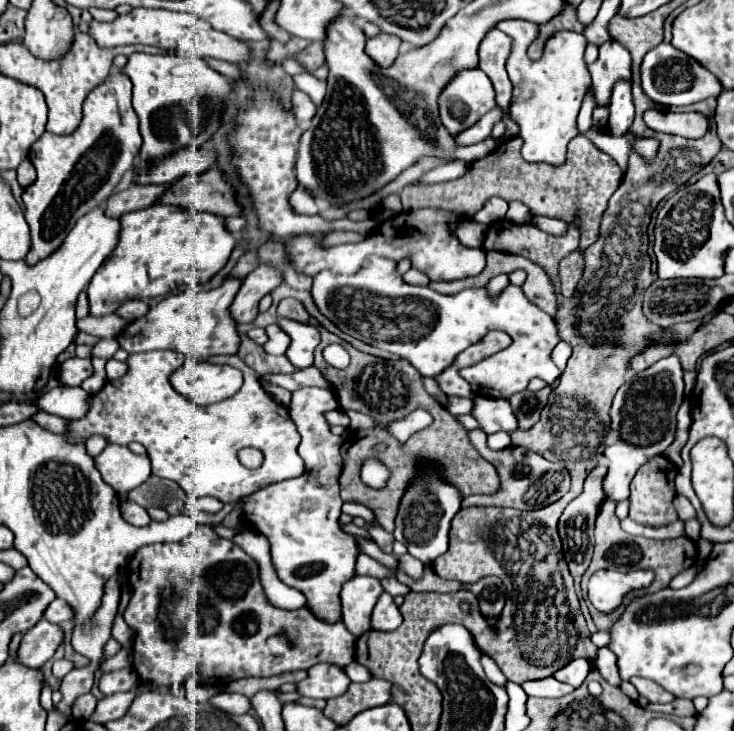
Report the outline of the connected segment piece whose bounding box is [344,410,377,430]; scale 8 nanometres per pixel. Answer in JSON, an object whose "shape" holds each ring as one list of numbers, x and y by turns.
{"shape":[[345,411,346,414,350,414,350,419,352,422,356,422,356,430,364,430,369,428,375,428,377,426,377,422,371,416,365,414,359,414,359,412,355,411]]}

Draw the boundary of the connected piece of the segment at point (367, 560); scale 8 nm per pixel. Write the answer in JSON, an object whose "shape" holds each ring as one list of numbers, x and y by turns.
{"shape":[[359,554,357,562,355,562,355,572,357,574,365,574,365,576,375,576,375,578,385,578,391,576,391,570,387,570,385,566,381,566,377,560,373,560,367,554]]}

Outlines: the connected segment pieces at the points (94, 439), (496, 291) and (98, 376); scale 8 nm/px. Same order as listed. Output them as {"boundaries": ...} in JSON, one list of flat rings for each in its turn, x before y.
{"boundaries":[[[99,435,91,436,85,444,87,453,95,458,98,456,105,448,107,442,105,438]],[[499,274,499,276,495,276,495,278,489,280,489,284,485,286,485,290,487,290,487,294,489,294,491,298,497,298,507,286,509,286,507,274]],[[93,358,93,374,81,384,81,388,89,394,97,392,105,382,107,382,107,376,105,376,105,365,107,359]]]}

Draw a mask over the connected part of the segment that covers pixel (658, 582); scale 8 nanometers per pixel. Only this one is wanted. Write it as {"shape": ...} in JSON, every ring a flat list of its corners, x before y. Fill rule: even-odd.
{"shape":[[606,500,599,511,597,520,595,520,595,552,593,552,593,560,589,570,585,572,585,580,599,568,611,568,611,570,619,570,619,572,635,572,635,570,651,570,655,572,655,580,642,590,635,591,627,595,623,603,609,615,597,611,593,605,589,605,589,611,592,619,598,629,607,632,615,623,615,620,624,612,627,604,629,604,633,596,653,593,659,588,669,586,671,578,677,576,679,572,683,572,687,566,697,562,697,546,695,542,691,544,689,538,675,538,675,540,649,540,649,538,639,538,639,536,631,536,627,532,621,530,619,520,615,516,615,504,613,501],[661,554,675,554,675,558,661,558]]}

